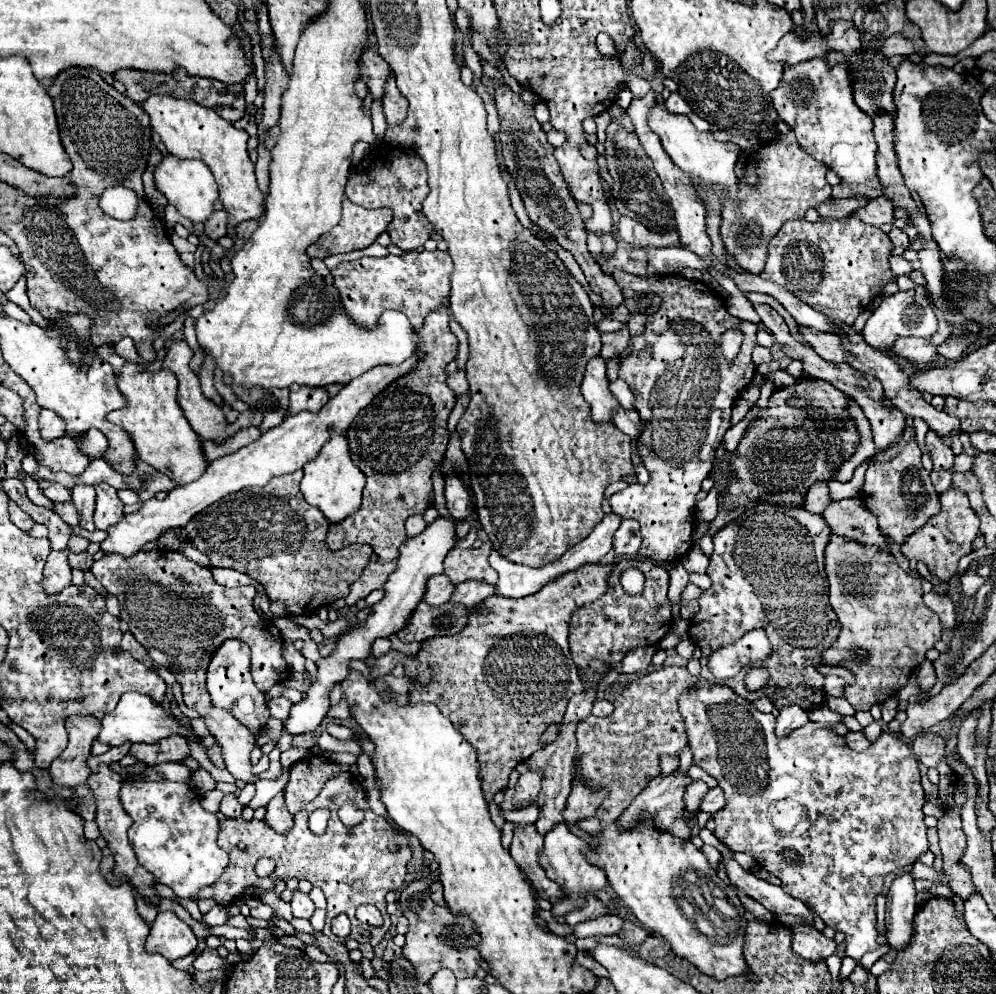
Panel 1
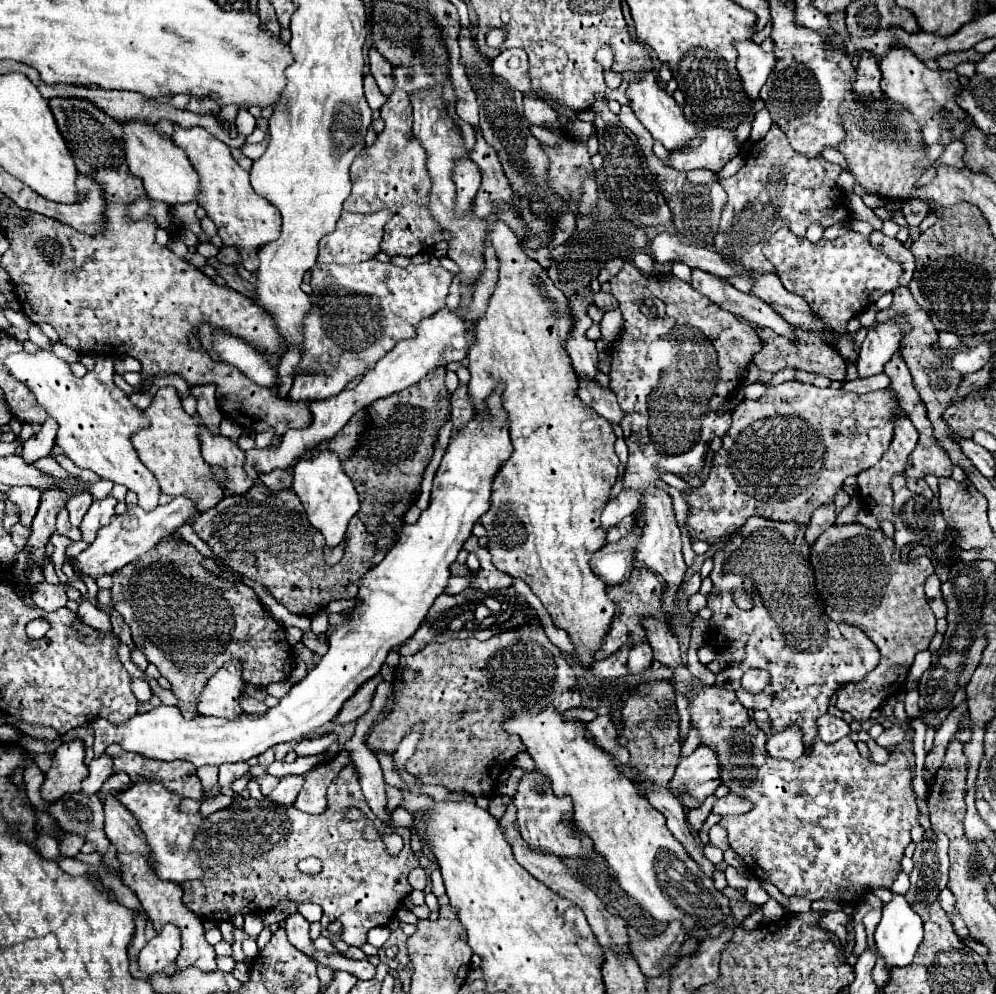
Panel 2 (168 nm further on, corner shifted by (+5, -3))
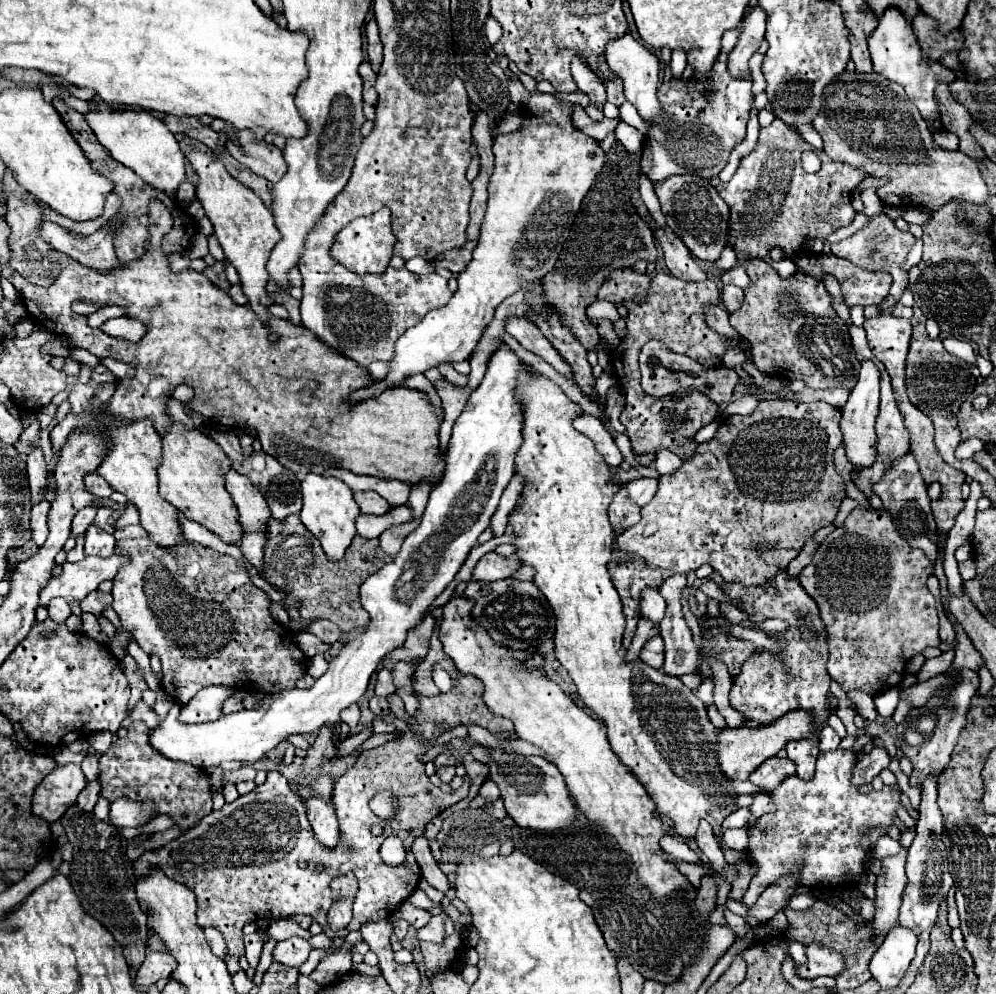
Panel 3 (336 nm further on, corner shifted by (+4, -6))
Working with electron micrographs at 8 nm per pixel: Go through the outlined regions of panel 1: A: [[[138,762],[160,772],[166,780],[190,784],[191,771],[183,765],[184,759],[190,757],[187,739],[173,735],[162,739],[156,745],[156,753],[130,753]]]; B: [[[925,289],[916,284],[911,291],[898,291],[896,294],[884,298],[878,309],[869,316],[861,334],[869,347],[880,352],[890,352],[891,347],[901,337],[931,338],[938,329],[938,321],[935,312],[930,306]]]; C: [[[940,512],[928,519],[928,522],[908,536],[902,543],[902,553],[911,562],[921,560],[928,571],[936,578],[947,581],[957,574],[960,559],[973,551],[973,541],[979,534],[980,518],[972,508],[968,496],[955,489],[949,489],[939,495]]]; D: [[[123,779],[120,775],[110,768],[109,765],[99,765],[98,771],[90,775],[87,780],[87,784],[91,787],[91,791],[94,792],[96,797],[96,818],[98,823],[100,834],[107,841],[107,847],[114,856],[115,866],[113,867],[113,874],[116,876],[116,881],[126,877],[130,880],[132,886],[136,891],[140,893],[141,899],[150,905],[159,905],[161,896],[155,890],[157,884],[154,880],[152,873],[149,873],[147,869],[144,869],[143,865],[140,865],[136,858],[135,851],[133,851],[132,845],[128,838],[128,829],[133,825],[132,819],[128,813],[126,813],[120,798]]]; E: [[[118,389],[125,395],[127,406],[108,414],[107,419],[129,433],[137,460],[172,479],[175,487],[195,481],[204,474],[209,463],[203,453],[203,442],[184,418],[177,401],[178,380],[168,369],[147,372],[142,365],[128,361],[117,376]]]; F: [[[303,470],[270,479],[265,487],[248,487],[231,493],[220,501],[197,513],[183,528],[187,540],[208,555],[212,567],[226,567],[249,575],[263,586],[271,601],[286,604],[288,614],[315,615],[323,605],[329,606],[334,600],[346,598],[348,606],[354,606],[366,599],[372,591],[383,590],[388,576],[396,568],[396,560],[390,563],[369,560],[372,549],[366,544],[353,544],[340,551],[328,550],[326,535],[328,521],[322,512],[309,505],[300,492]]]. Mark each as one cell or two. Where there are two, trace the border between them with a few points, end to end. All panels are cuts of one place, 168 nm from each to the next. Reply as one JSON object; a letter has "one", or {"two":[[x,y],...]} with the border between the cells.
{"A":{"two":[[181,764],[179,762],[162,762],[152,767]]},"B":"one","C":"one","D":"one","E":"one","F":{"two":[[369,561],[363,568],[361,575],[350,586],[348,594],[344,597]]}}

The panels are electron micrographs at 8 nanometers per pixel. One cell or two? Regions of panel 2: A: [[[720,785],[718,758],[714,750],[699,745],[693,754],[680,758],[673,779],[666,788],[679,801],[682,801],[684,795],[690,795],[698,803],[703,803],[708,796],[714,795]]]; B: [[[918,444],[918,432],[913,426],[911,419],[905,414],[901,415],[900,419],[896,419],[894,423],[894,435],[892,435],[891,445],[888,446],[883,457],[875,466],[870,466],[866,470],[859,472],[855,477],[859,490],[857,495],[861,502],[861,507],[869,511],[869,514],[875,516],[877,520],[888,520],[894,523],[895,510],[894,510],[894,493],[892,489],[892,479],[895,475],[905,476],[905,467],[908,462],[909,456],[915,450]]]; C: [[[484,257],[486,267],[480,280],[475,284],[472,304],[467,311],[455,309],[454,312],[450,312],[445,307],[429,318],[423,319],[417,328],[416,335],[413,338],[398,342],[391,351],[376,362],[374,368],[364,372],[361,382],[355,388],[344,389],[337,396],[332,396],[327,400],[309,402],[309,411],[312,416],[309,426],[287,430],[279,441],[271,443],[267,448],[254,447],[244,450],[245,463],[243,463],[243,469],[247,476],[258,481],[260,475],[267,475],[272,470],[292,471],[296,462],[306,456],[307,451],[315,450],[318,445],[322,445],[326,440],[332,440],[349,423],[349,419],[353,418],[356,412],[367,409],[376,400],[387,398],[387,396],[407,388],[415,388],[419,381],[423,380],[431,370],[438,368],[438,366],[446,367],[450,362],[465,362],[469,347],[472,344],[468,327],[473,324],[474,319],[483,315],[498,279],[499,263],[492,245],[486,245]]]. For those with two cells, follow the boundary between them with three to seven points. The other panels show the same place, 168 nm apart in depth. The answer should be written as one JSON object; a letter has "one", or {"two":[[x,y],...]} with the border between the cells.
{"A":"one","B":"one","C":"one"}

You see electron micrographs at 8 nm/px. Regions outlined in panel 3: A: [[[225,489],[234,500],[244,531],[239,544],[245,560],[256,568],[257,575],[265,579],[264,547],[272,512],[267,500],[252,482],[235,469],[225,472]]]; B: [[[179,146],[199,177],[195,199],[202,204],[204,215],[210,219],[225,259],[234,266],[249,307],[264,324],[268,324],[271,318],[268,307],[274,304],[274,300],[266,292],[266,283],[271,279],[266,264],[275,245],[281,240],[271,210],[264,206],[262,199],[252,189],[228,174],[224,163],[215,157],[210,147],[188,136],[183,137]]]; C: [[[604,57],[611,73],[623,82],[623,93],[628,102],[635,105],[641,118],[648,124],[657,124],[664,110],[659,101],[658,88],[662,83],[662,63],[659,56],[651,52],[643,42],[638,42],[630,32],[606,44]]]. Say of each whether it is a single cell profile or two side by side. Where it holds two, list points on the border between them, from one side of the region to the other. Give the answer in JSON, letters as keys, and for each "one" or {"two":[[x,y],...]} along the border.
{"A":"one","B":"one","C":"one"}

